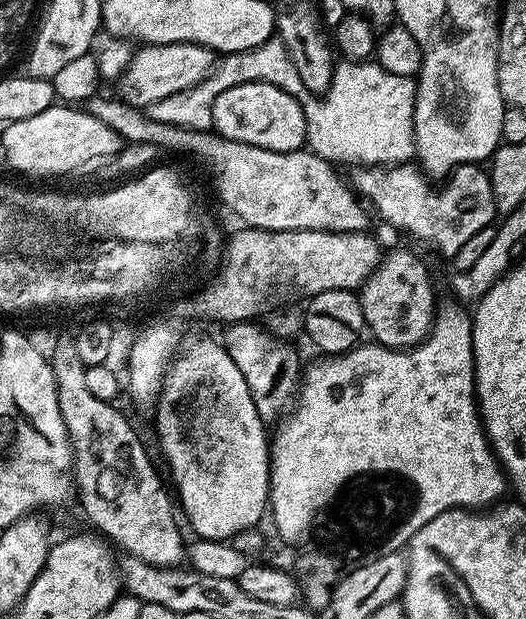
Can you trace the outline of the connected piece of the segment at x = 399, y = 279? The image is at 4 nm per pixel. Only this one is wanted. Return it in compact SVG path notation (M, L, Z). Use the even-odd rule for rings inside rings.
M392 250L381 257L375 272L360 287L358 297L367 333L381 346L403 350L428 337L436 321L438 297L432 291L428 270L412 250Z

